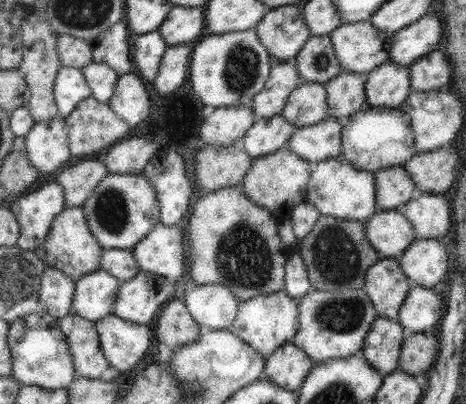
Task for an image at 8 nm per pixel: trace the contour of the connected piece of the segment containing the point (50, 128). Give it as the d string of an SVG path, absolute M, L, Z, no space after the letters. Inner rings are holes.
M64 118L35 123L24 136L28 159L40 173L52 173L70 159Z

